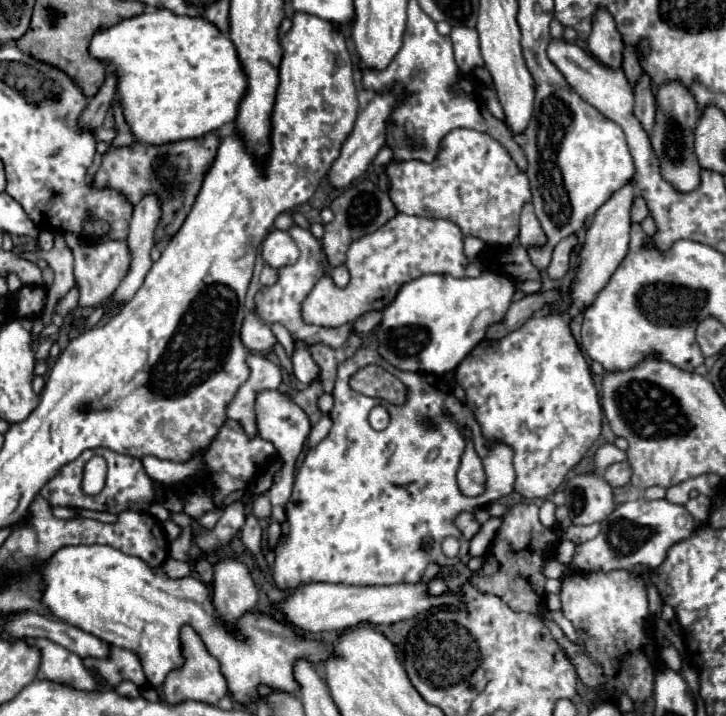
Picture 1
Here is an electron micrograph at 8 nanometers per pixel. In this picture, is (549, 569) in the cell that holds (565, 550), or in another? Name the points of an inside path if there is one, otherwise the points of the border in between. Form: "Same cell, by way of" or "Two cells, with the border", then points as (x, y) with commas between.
Two cells, with the border (552, 555), (561, 564), (569, 566)

